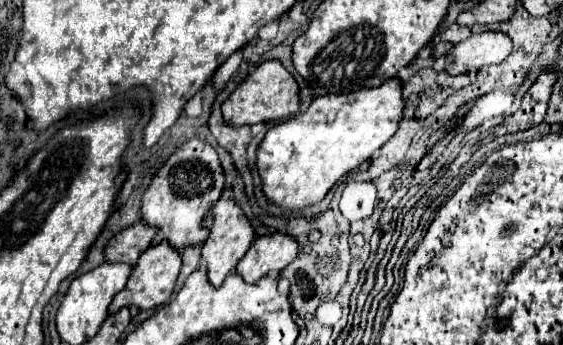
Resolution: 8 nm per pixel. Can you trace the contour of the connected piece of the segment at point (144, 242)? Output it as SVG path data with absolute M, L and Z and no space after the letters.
M136 222L124 230L120 230L104 248L104 258L108 262L126 262L130 266L136 264L140 254L150 246L158 228L152 228L144 222Z

